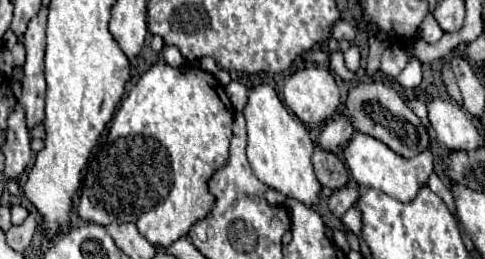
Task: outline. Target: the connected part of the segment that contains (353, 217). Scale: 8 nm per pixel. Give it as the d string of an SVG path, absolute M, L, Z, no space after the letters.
M355 206L349 208L347 214L343 216L343 224L345 224L345 228L349 228L351 232L355 232L359 236L361 234L361 212Z

